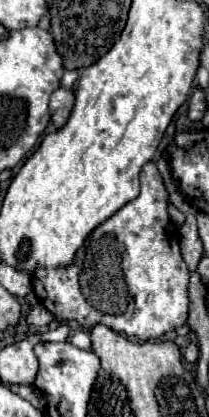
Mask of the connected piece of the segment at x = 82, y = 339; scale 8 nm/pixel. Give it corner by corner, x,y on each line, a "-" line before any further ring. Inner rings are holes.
77,330
69,340
71,340
71,344
75,344
77,348
91,350
91,340
89,340
89,332
87,332
87,330

